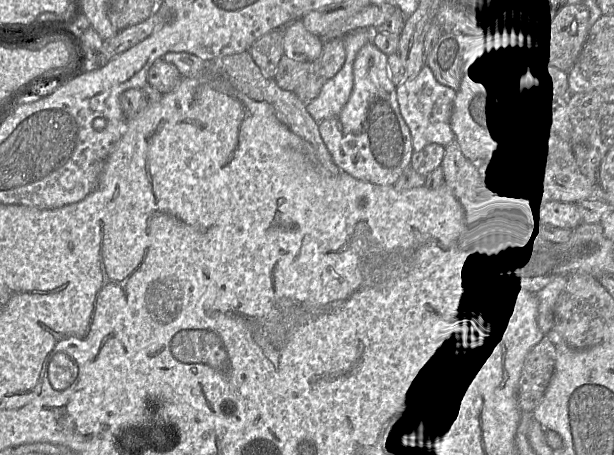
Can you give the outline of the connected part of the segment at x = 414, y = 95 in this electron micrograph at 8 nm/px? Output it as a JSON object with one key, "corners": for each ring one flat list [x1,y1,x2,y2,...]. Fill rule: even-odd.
{"corners":[[428,64,422,67,417,76,397,85,400,111,410,129,414,151,419,151,430,143,439,143,446,147,455,138,451,128,455,96,456,90,439,82]]}

